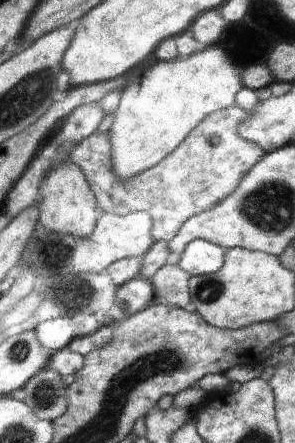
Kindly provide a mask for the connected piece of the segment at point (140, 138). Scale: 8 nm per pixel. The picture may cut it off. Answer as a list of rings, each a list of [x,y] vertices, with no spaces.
[[[217,47],[204,48],[186,58],[157,61],[145,75],[133,79],[121,91],[113,124],[108,130],[115,173],[127,181],[159,164],[206,117],[233,107],[239,89],[241,81],[235,75],[235,69],[225,61],[225,55]]]

